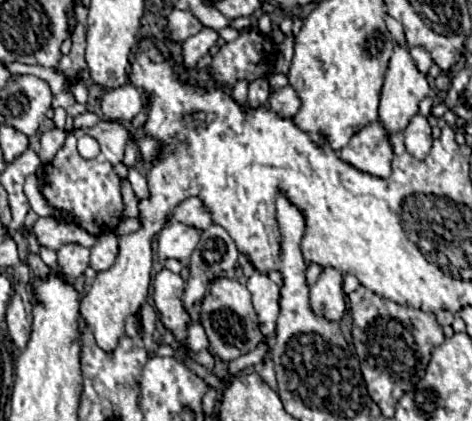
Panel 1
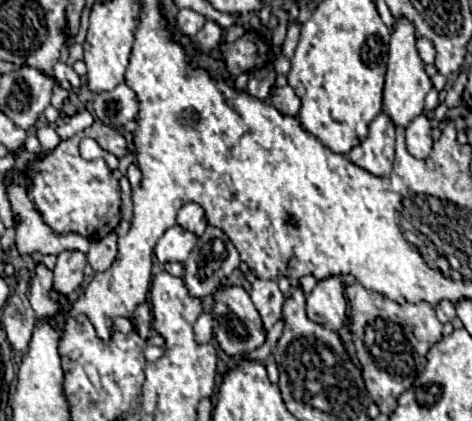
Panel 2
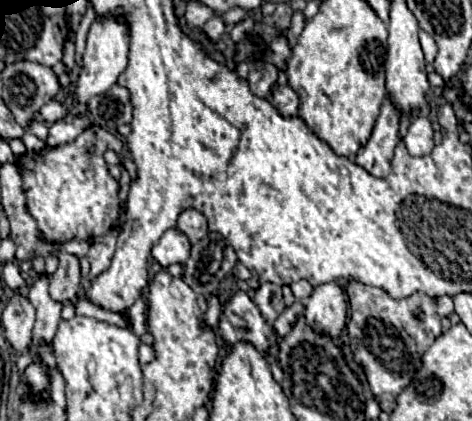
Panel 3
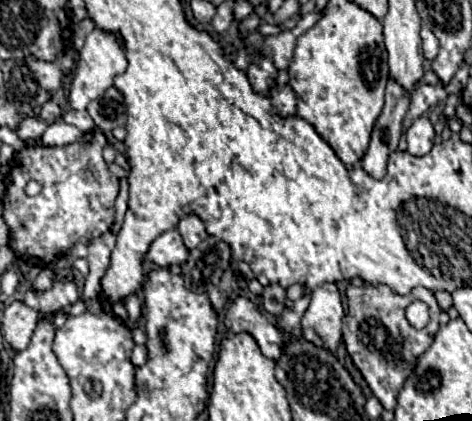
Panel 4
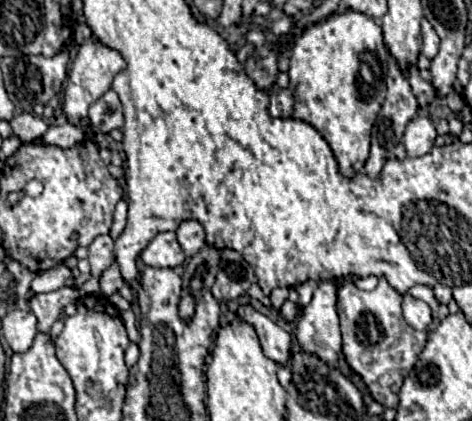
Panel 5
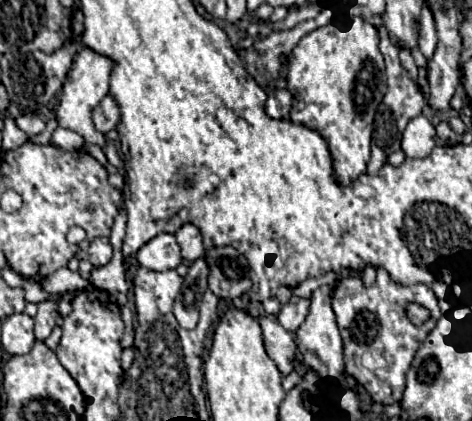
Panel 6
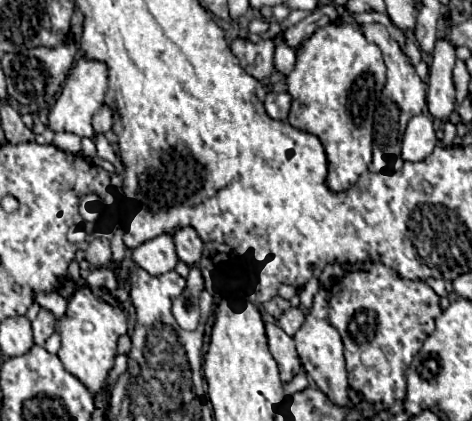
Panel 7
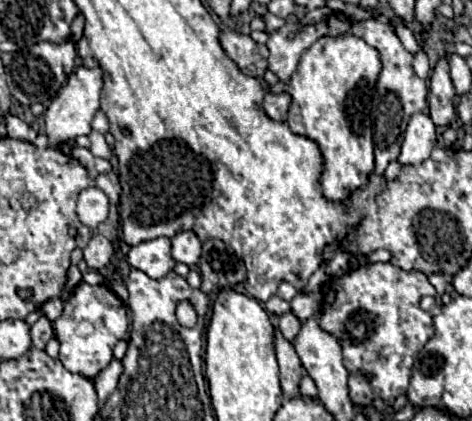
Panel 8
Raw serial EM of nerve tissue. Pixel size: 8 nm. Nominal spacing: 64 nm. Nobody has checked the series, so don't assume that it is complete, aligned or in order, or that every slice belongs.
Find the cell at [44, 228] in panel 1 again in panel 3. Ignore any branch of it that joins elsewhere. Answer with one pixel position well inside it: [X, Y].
[26, 235]

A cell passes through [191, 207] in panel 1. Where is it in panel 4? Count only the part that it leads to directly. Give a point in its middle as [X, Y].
[193, 230]

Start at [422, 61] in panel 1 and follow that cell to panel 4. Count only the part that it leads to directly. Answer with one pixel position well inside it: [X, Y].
[431, 43]

